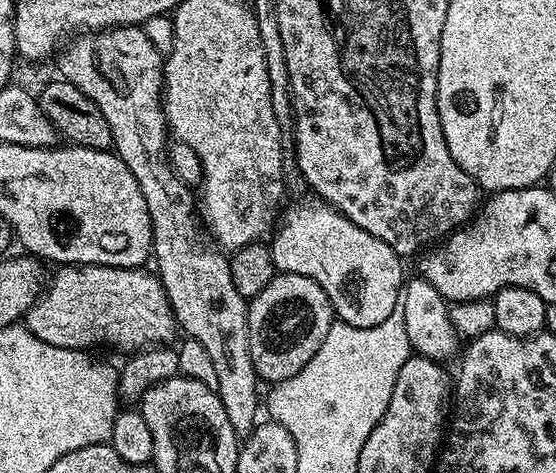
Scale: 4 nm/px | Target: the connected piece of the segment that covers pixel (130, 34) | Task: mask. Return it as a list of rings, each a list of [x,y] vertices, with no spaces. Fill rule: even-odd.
[[[120,25],[116,29],[108,29],[105,31],[95,32],[93,35],[78,35],[73,39],[65,42],[64,48],[57,54],[58,69],[61,80],[72,83],[72,87],[76,87],[80,91],[84,91],[84,95],[88,95],[88,99],[92,99],[92,103],[96,103],[96,107],[100,107],[100,115],[104,115],[104,120],[108,123],[108,131],[112,131],[112,139],[114,140],[112,149],[117,153],[118,157],[124,163],[124,167],[128,167],[128,171],[132,171],[132,175],[136,175],[136,183],[140,187],[140,195],[144,195],[144,203],[148,203],[148,215],[152,223],[152,231],[154,232],[154,247],[152,250],[153,260],[158,260],[158,269],[156,268],[156,276],[161,281],[164,291],[170,300],[170,306],[174,312],[174,320],[177,328],[186,332],[187,338],[196,340],[200,343],[200,347],[204,347],[204,351],[208,351],[208,356],[212,358],[212,364],[216,371],[216,390],[218,398],[224,403],[224,411],[228,411],[228,423],[232,423],[232,427],[240,435],[248,435],[253,431],[255,425],[259,424],[258,409],[260,413],[260,393],[258,397],[258,385],[260,386],[260,378],[258,372],[254,370],[252,363],[252,355],[248,347],[248,301],[236,291],[236,285],[232,281],[232,271],[230,270],[230,262],[227,254],[221,248],[215,247],[208,240],[207,234],[204,232],[203,226],[200,224],[199,214],[196,212],[196,197],[190,194],[190,189],[184,182],[178,178],[178,173],[172,166],[166,162],[166,137],[168,138],[168,126],[166,123],[166,112],[162,109],[162,71],[164,68],[163,54],[156,51],[156,47],[152,47],[152,41],[148,39],[145,28],[137,25]]]

